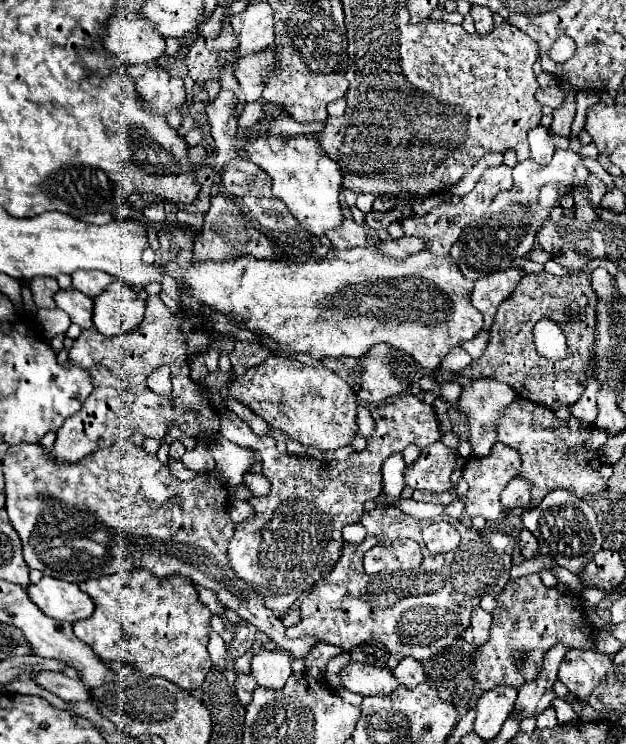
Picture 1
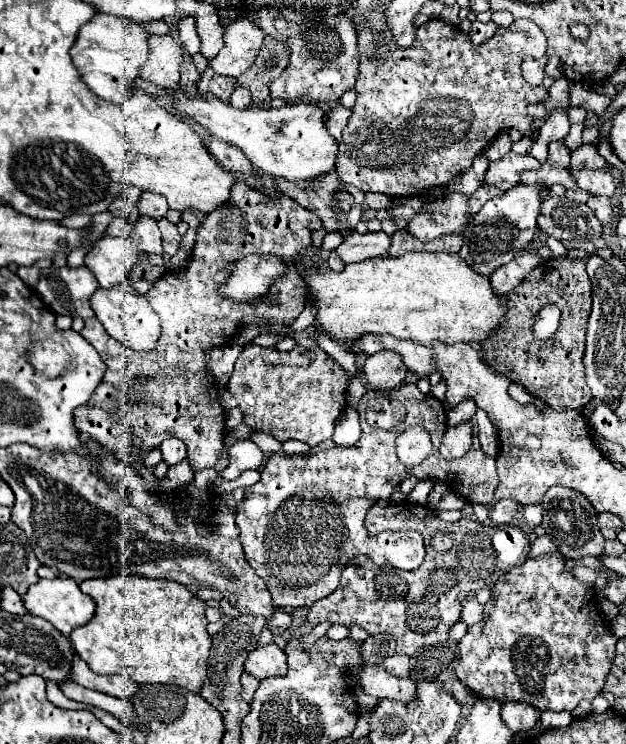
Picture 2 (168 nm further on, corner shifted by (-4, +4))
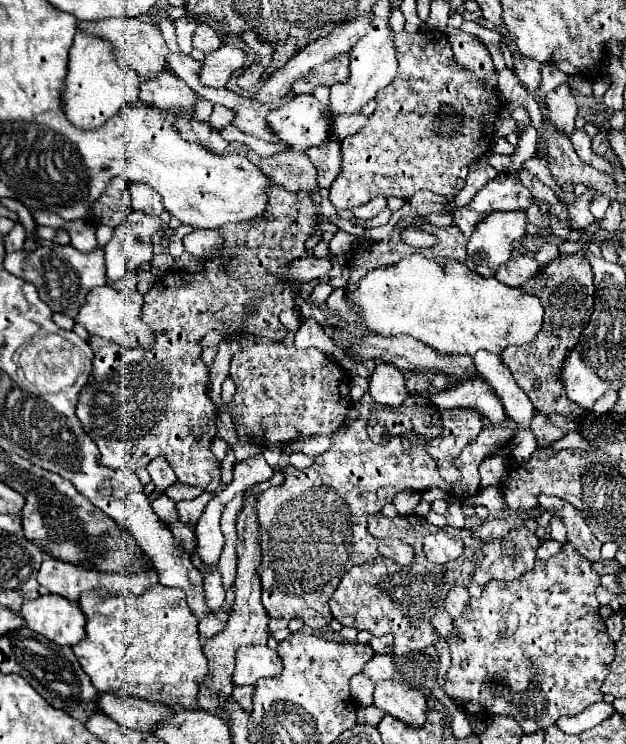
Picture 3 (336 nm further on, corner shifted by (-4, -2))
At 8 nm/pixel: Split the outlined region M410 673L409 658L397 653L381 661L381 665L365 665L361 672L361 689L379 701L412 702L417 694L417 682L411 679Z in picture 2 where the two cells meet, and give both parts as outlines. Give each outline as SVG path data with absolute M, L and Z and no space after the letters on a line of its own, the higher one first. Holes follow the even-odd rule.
M394 654L381 661L381 667L389 672L391 676L409 677L411 673L411 663L405 655Z
M381 665L367 666L361 672L361 689L377 700L412 702L417 694L417 682L411 677L391 676Z

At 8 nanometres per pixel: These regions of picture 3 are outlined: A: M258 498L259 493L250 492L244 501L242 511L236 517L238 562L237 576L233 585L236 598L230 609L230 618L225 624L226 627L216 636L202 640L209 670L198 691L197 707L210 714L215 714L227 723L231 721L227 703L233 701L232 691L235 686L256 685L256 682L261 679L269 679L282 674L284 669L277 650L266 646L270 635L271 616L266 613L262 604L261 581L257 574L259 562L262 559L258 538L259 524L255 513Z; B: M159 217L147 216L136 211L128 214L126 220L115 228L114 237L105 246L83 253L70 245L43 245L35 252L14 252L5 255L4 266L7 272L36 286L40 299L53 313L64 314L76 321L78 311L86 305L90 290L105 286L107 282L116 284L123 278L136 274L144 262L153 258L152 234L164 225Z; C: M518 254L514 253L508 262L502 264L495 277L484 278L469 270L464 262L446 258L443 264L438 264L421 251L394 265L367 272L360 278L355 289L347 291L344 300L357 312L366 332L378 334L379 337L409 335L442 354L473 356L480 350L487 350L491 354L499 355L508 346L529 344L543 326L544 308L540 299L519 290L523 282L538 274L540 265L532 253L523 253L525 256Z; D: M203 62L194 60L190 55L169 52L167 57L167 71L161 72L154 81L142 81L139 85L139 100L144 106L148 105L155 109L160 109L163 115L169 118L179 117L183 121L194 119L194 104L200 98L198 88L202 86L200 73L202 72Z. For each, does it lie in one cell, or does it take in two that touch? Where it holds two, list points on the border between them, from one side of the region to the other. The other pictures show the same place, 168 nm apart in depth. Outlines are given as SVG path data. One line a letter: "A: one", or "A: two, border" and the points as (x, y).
A: two, border (265, 645), (244, 645), (237, 651), (231, 675), (235, 685)
B: two, border (103, 247), (102, 260), (104, 262), (105, 278), (108, 281)
C: two, border (495, 276), (507, 285), (518, 287)
D: two, border (168, 70), (183, 81), (197, 92)

